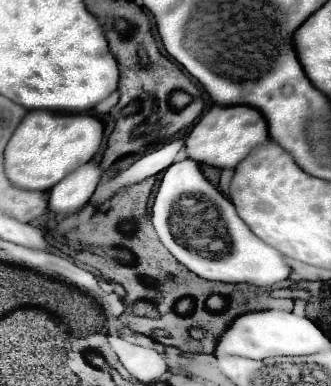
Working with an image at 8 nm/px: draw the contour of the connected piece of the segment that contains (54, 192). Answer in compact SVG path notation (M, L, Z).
M86 163L80 169L72 171L68 177L64 177L50 189L48 209L54 215L64 215L64 217L78 213L90 201L100 181L100 173L102 169L94 163Z

